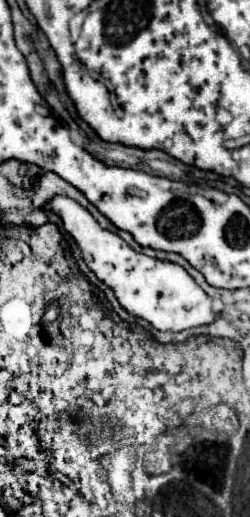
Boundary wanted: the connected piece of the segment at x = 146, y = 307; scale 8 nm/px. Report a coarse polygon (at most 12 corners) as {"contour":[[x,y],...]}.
{"contour":[[55,196],[85,264],[129,314],[173,332],[217,318],[179,264],[135,252]]}

